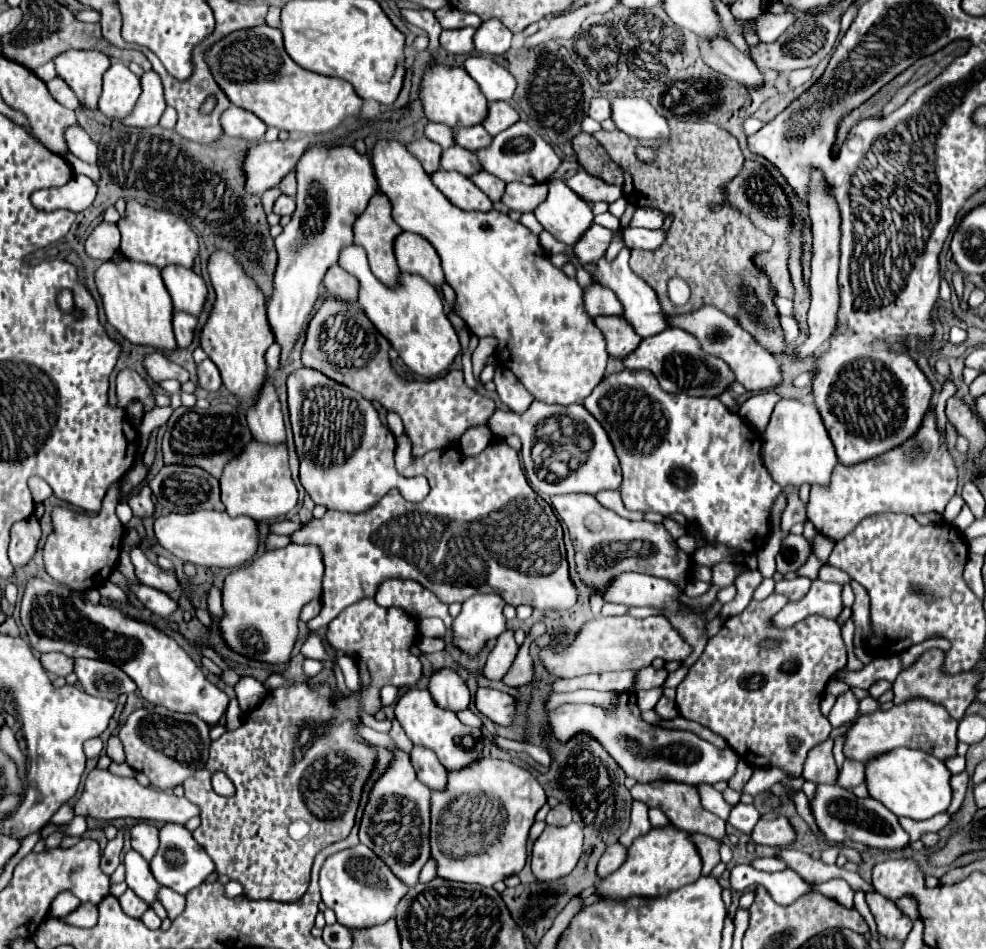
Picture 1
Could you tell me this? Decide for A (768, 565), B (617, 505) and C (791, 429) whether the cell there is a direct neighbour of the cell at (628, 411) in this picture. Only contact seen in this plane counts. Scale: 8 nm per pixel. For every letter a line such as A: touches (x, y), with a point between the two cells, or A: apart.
A: touches (763, 542)
B: touches (625, 504)
C: touches (771, 479)

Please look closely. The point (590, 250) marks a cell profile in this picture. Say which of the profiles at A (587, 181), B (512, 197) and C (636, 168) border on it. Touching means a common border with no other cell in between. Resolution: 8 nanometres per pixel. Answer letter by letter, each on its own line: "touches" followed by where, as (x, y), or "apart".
A: apart
B: apart
C: apart

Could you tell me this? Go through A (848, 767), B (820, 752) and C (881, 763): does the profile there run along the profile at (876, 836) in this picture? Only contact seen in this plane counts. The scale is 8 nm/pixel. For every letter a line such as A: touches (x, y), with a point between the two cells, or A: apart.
A: touches (842, 787)
B: touches (827, 783)
C: touches (884, 805)

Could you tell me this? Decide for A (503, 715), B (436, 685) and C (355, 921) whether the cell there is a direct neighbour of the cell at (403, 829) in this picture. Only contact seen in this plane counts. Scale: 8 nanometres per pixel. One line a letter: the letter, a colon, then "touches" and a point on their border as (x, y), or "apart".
A: apart
B: apart
C: touches (384, 863)

